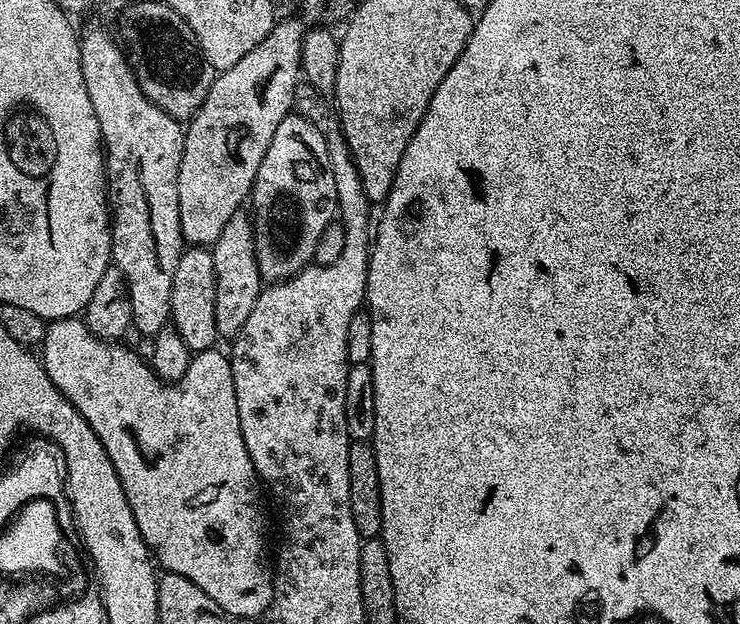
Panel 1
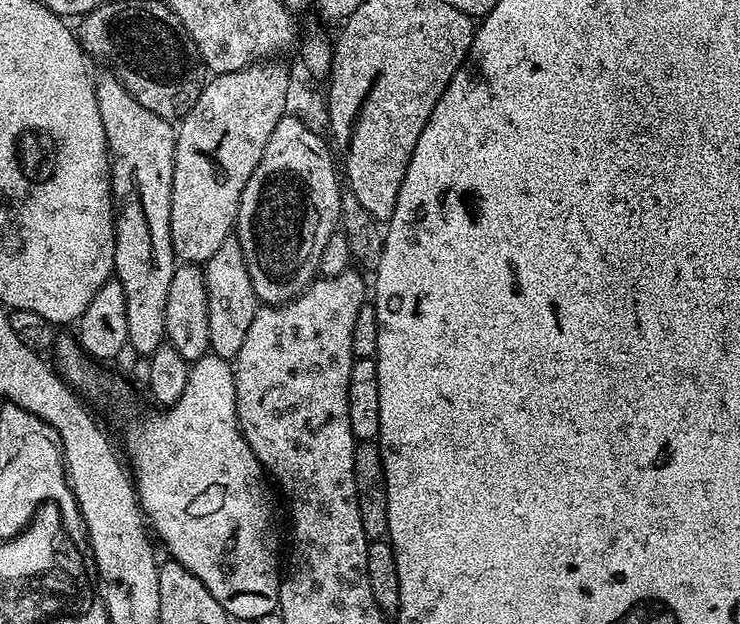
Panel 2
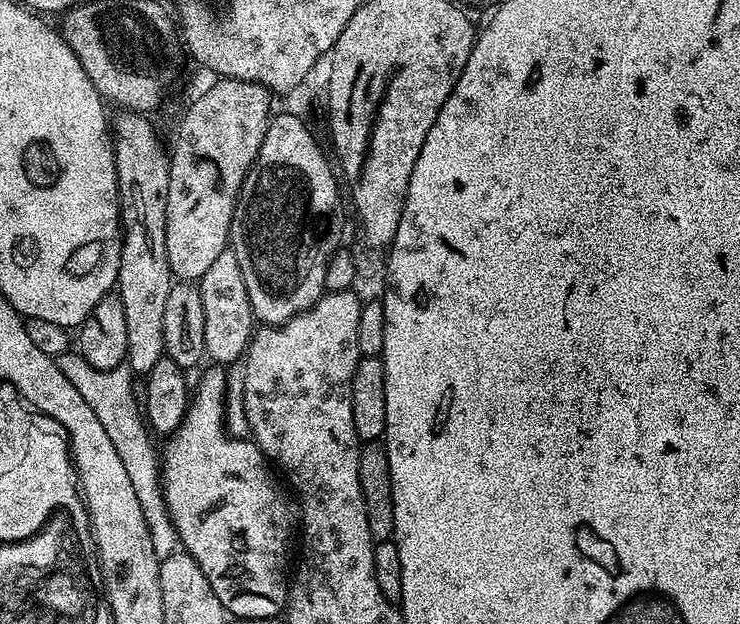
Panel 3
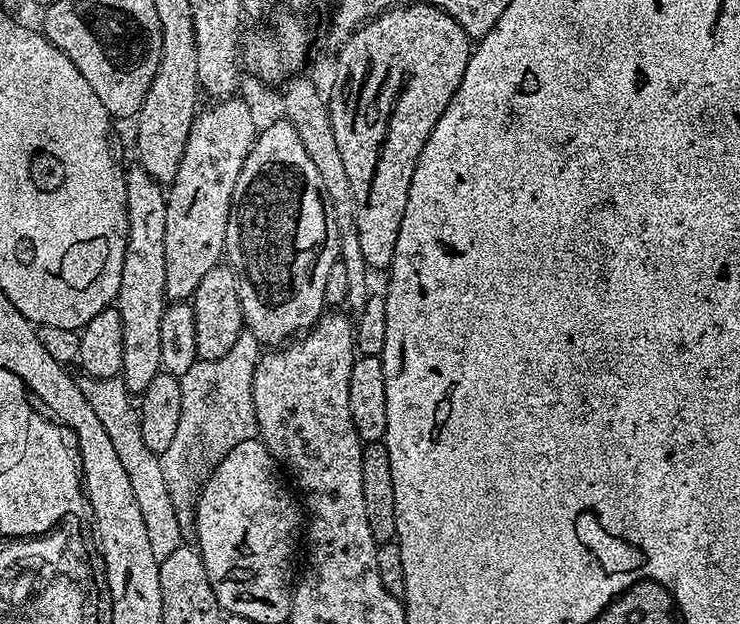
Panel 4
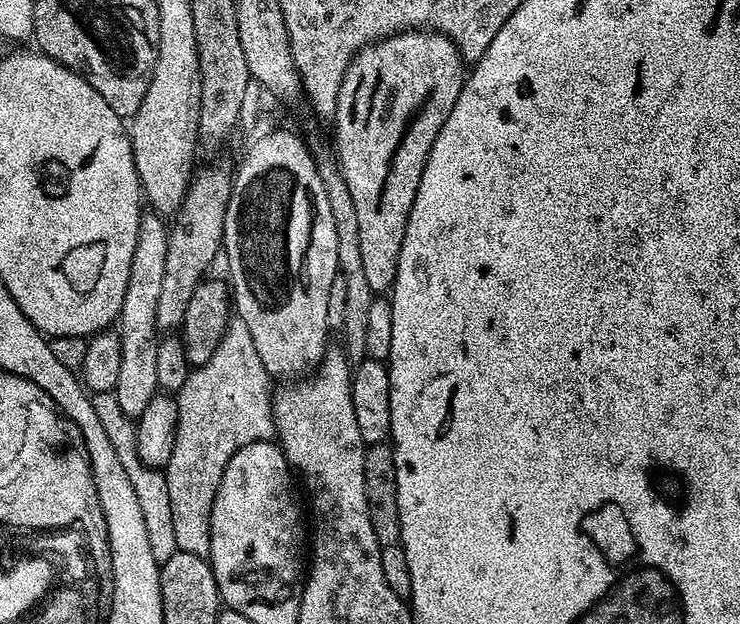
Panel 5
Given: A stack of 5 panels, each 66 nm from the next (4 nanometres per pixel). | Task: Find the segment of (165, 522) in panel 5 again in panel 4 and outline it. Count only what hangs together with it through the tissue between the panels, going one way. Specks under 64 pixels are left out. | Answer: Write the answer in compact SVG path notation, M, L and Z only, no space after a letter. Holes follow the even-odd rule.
M81 375L77 379L79 389L86 397L86 402L93 407L94 414L105 427L106 434L117 451L121 465L129 475L138 508L142 513L142 520L146 525L146 534L149 535L150 550L156 561L162 562L174 552L183 547L184 533L178 524L177 511L166 489L166 480L163 477L160 456L152 452L142 439L140 413L134 403L132 394L125 386L123 377L95 379L93 376Z

